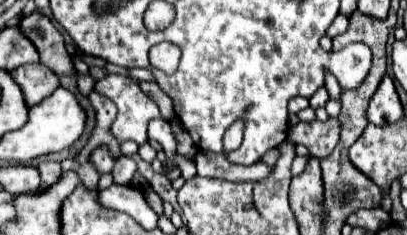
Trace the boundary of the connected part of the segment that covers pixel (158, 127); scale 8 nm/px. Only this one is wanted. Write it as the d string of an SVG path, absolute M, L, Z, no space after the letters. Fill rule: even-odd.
M159 117L159 119L153 119L153 121L149 123L147 137L149 137L149 141L157 141L157 143L163 145L167 162L163 165L163 171L164 173L169 173L174 165L173 155L176 153L177 147L177 139L175 139L175 135L173 135L171 125L169 125L169 123L165 125L165 121L163 121L161 117Z

